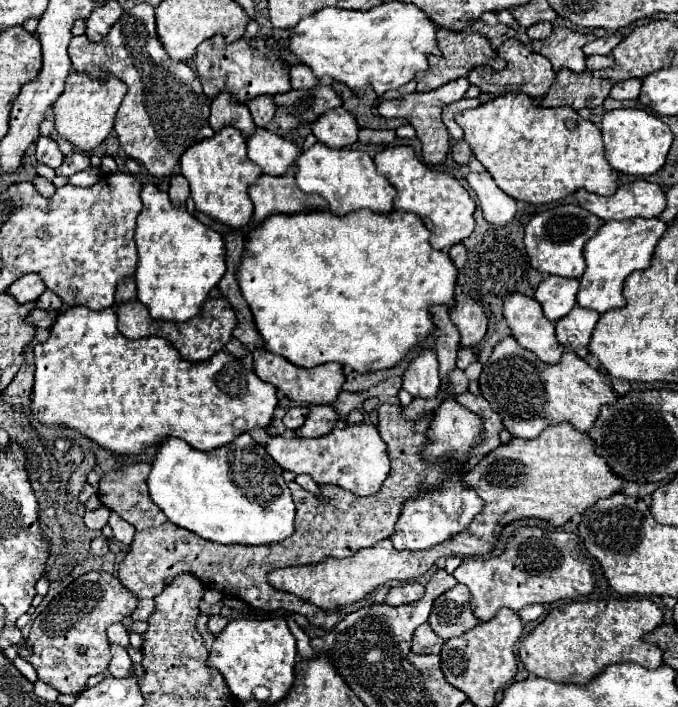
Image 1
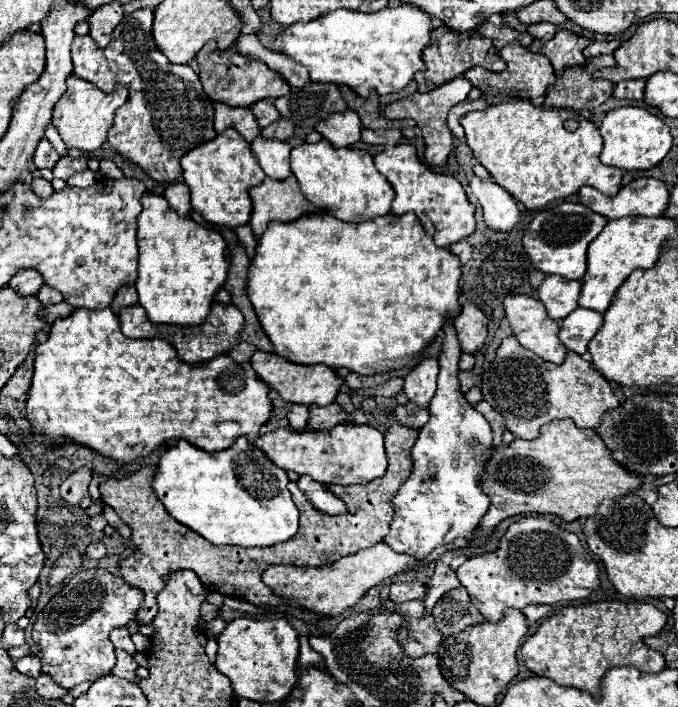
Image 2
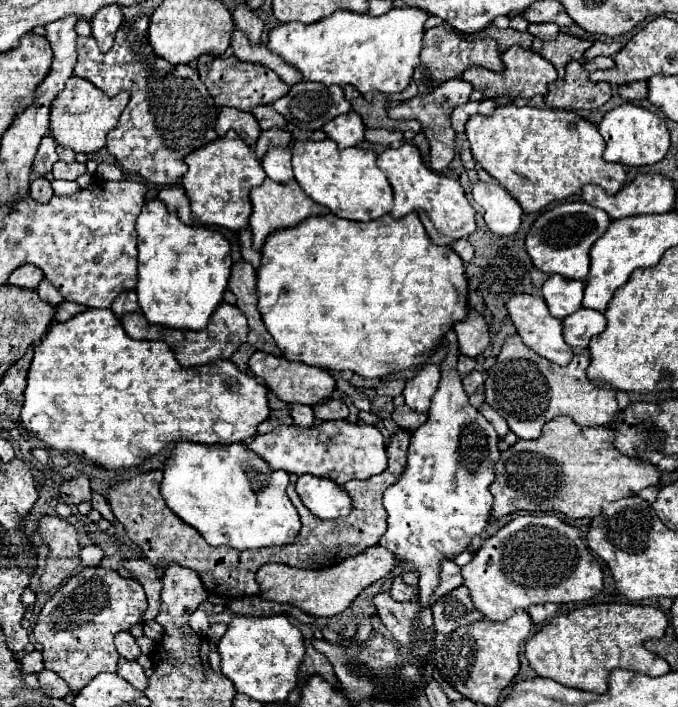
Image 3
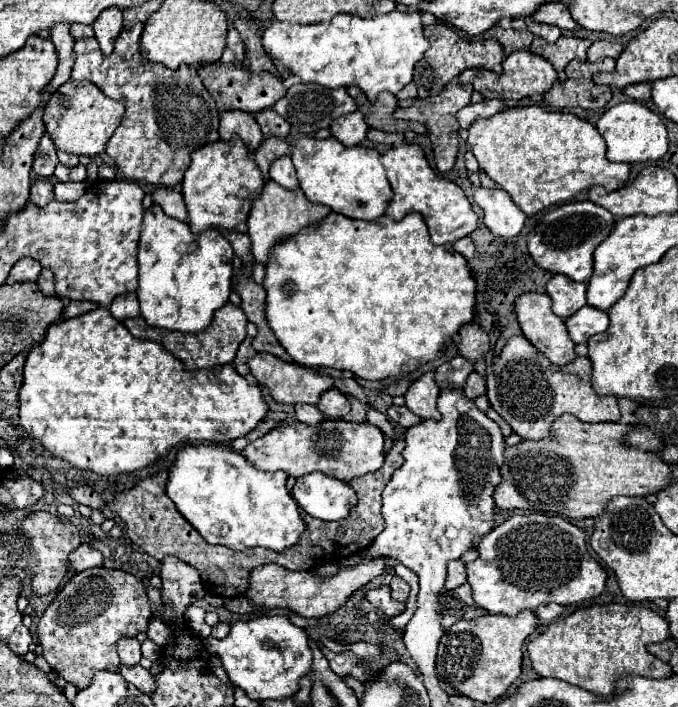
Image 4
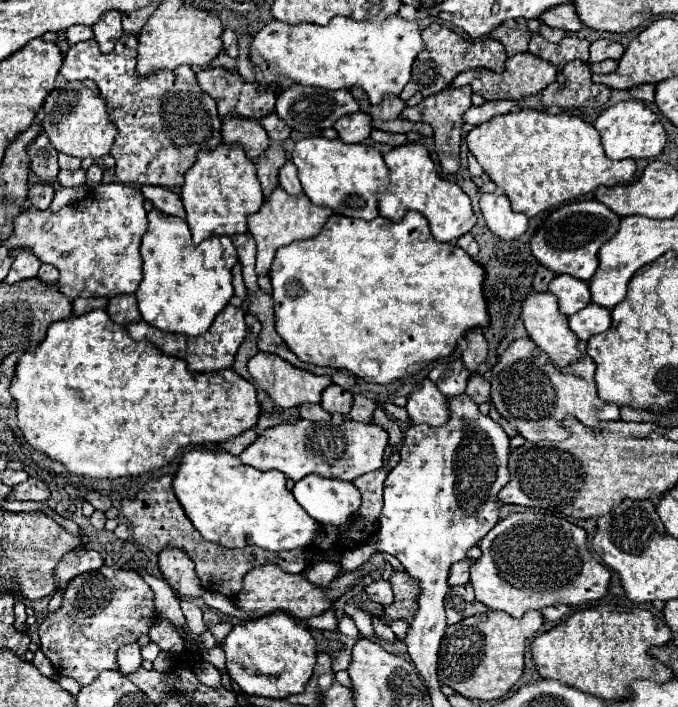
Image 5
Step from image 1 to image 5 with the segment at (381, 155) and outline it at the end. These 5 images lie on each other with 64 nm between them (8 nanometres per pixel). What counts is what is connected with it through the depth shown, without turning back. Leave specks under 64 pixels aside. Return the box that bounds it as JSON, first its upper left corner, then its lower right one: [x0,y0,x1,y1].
[378,144,476,242]

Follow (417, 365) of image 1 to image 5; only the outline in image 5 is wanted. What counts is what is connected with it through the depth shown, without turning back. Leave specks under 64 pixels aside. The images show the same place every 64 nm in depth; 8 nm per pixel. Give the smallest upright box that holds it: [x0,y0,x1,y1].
[406,378,450,426]

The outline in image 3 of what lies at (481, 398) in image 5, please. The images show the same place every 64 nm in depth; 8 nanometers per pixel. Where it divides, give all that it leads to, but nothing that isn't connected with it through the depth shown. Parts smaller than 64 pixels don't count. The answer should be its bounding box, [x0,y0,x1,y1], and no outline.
[462,370,484,396]

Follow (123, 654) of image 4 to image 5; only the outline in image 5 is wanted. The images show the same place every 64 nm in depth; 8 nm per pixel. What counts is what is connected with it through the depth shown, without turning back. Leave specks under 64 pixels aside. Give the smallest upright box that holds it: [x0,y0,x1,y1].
[118,644,142,674]

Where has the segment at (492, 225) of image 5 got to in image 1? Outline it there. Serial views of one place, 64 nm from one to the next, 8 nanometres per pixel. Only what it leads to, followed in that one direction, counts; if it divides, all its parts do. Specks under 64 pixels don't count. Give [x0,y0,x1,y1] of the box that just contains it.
[466,172,516,226]

